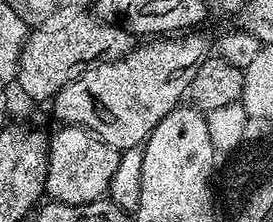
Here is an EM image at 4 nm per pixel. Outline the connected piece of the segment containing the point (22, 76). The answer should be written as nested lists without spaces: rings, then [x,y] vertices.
[[[94,16],[89,21],[89,26],[83,24],[81,28],[69,28],[69,30],[44,30],[39,28],[32,31],[26,37],[25,47],[21,49],[21,63],[17,66],[16,85],[21,85],[21,90],[29,98],[41,102],[52,100],[71,80],[75,80],[90,66],[102,61],[106,56],[110,59],[122,57],[134,49],[135,42],[129,31],[122,30],[116,25],[103,22],[100,18]]]

